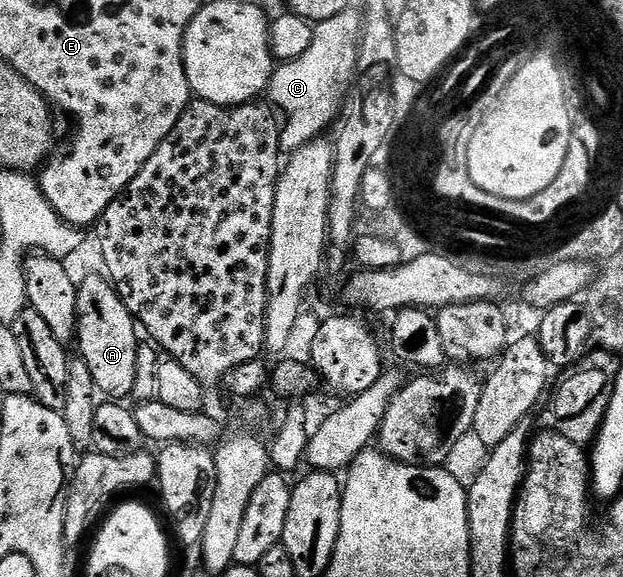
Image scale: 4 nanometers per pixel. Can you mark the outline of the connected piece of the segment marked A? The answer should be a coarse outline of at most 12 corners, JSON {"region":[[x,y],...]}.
{"region":[[104,274],[77,289],[79,358],[98,392],[135,389],[139,324]]}

